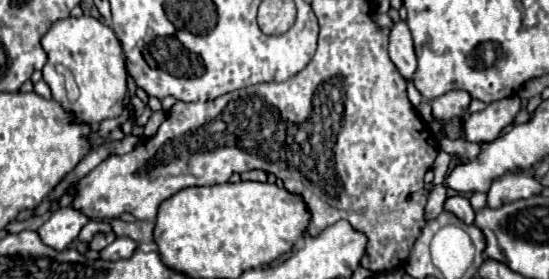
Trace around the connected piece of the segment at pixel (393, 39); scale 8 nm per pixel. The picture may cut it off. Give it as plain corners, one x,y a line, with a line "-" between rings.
404,20
396,22
390,28
388,54
390,54
390,60
396,64
396,68
400,70
400,74
406,80
410,80
414,70
416,70
416,54
414,54
414,44
412,44
410,30
408,30

